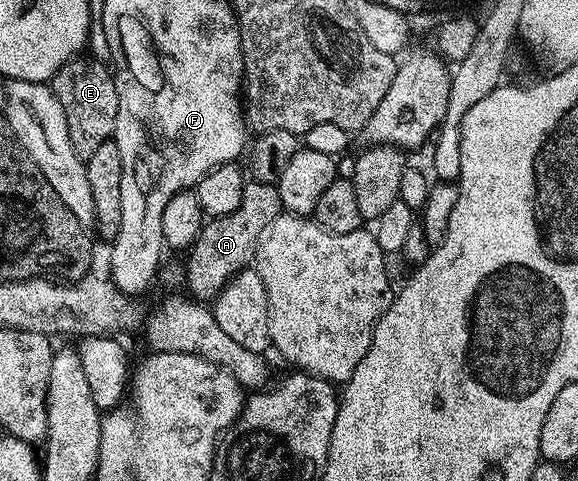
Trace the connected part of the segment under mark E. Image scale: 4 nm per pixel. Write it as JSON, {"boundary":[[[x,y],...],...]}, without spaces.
{"boundary":[[[92,56],[71,59],[51,79],[53,94],[63,104],[63,116],[67,116],[67,132],[71,136],[71,148],[87,160],[99,144],[110,141],[119,116],[119,96],[114,71],[106,63]]]}

